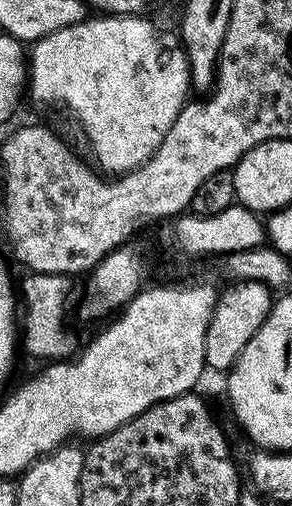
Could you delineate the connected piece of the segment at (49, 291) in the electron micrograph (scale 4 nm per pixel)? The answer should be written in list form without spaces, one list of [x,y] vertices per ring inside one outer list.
[[[31,272],[23,284],[21,296],[21,344],[43,362],[58,362],[74,357],[75,336],[67,329],[67,291],[73,284],[72,277]]]

